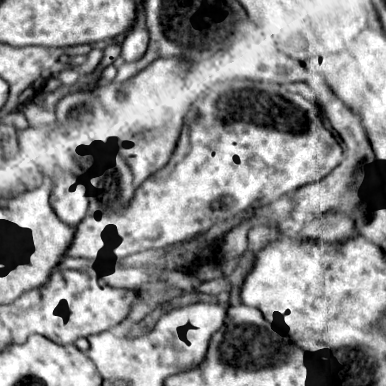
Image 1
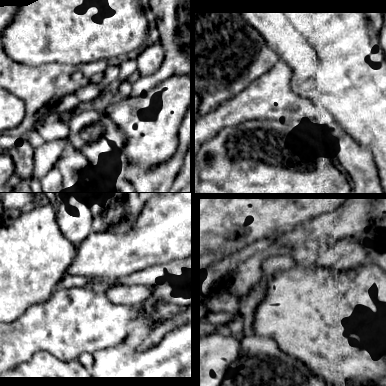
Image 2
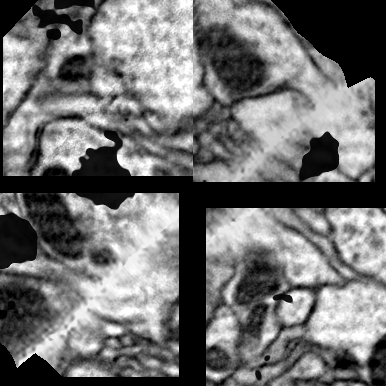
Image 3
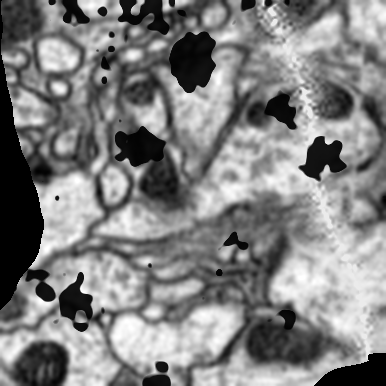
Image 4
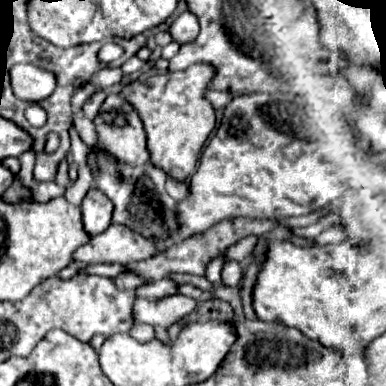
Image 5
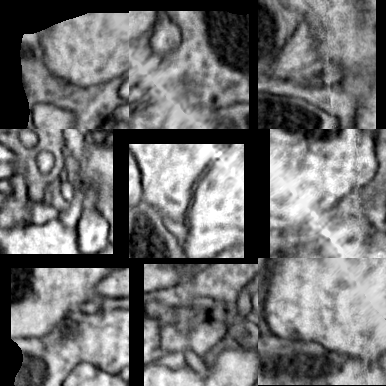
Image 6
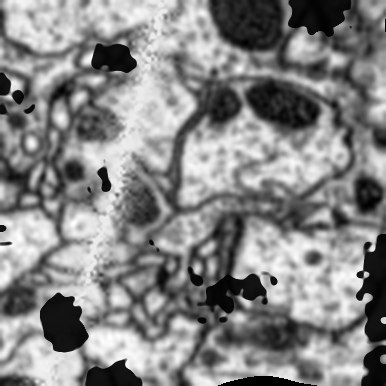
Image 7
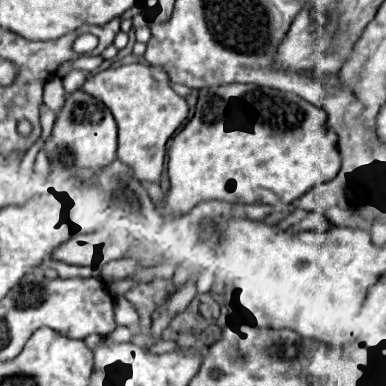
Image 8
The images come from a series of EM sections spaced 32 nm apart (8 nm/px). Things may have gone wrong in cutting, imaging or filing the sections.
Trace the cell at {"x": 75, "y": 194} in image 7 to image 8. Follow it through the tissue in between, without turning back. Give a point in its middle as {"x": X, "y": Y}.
{"x": 83, "y": 141}

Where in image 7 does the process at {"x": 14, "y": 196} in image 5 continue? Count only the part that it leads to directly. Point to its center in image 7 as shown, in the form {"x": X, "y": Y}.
{"x": 1, "y": 193}

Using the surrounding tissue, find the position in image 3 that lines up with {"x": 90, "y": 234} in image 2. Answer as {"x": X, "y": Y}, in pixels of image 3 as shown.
{"x": 293, "y": 286}

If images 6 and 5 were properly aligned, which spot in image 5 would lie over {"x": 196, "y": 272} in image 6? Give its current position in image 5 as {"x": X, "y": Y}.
{"x": 167, "y": 246}

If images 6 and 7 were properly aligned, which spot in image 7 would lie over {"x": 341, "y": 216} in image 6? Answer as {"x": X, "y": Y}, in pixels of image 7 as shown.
{"x": 314, "y": 205}

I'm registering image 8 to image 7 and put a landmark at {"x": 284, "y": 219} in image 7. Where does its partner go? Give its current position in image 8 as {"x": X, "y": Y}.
{"x": 273, "y": 224}

